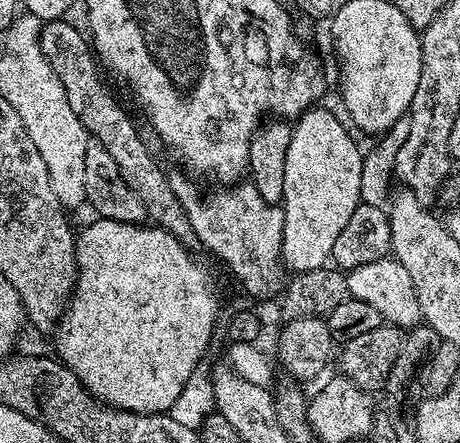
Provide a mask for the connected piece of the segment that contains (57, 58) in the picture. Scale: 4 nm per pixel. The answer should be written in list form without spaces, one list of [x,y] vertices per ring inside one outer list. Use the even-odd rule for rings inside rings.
[[[64,18],[51,19],[42,26],[41,48],[51,69],[55,69],[55,77],[59,77],[59,85],[63,85],[63,93],[67,93],[67,105],[71,105],[75,117],[79,117],[79,121],[96,143],[103,145],[103,149],[111,153],[115,165],[119,165],[119,174],[122,175],[123,181],[127,181],[135,197],[143,201],[146,216],[156,226],[171,233],[171,237],[178,239],[182,245],[192,248],[197,243],[197,237],[191,229],[191,221],[183,205],[179,205],[179,197],[175,197],[171,189],[166,171],[161,169],[149,152],[148,145],[141,140],[132,117],[117,104],[116,97],[109,92],[109,87],[101,76],[102,68],[90,40],[83,31],[81,36],[79,28],[65,22],[69,21]]]

